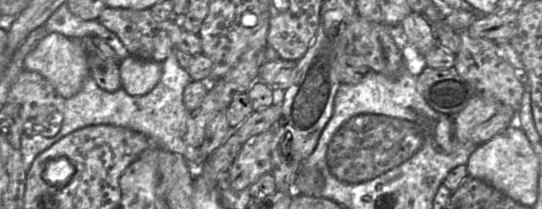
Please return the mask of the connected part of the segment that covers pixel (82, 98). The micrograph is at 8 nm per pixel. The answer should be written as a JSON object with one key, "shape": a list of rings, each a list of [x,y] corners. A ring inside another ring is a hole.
{"shape":[[[175,52],[164,60],[163,74],[159,83],[145,95],[131,96],[123,88],[112,93],[104,91],[89,75],[81,90],[72,98],[65,100],[63,122],[60,131],[54,137],[21,135],[20,150],[25,174],[39,154],[63,137],[79,129],[96,125],[119,126],[143,134],[159,149],[179,154],[193,167],[200,168],[202,158],[199,148],[189,147],[184,142],[190,112],[184,106],[183,92],[191,81],[188,71],[180,66]]]}

